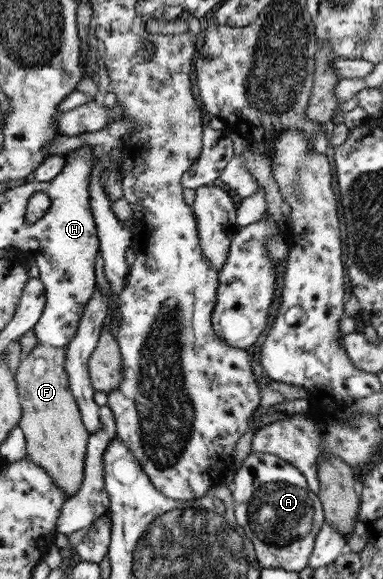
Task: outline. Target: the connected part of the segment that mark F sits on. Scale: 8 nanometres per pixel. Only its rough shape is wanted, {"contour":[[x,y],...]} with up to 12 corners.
{"contour":[[39,343],[16,374],[27,457],[70,498],[86,429],[65,348]]}

